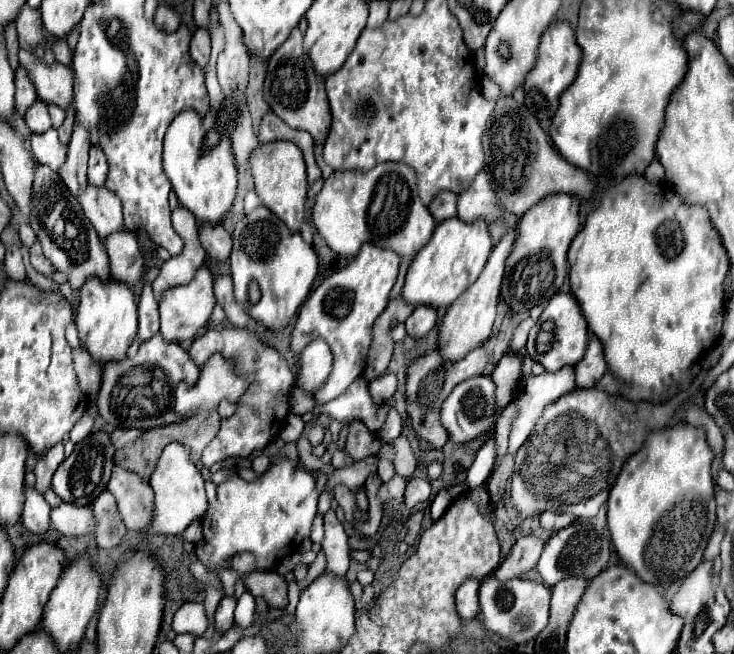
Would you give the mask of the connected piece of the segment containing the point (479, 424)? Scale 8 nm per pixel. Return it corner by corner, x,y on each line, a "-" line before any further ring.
477,376
461,382
449,398
441,406
441,424
449,436
449,442
463,446
471,440
477,440
493,430
497,418
497,406
495,406
495,384
489,376

